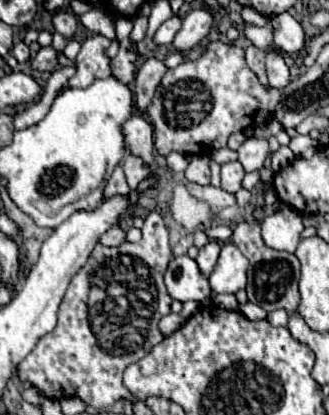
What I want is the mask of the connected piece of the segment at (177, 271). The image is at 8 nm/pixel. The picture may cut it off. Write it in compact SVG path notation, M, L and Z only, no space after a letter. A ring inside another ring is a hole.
M178 256L170 260L164 274L164 284L174 300L196 300L202 304L212 304L212 288L208 278L200 272L198 264L190 256Z

